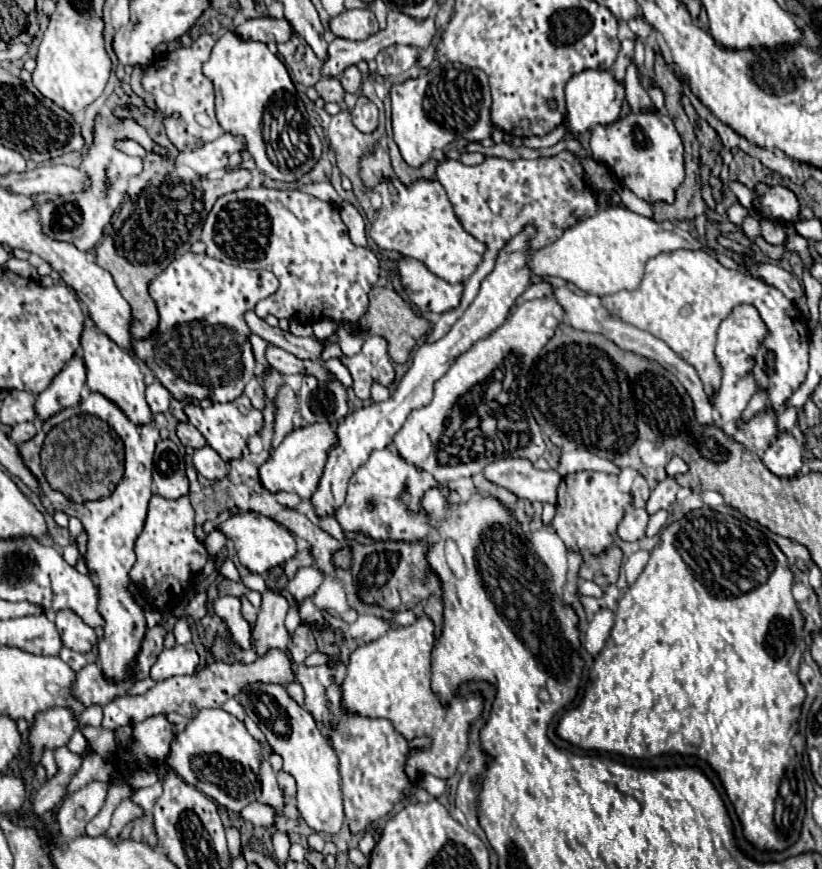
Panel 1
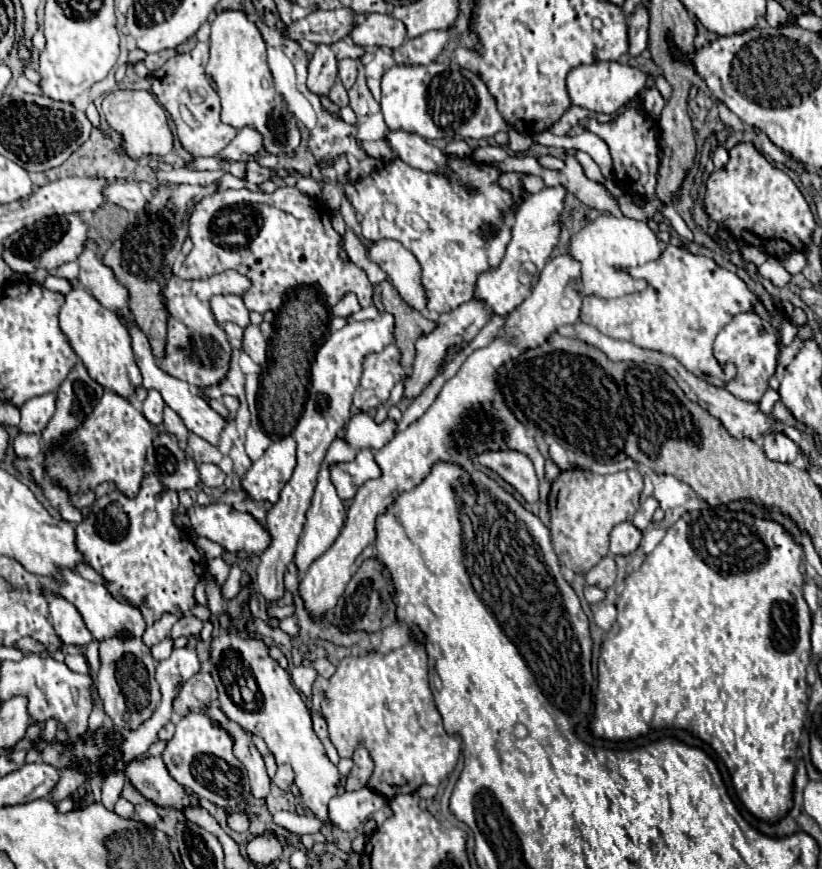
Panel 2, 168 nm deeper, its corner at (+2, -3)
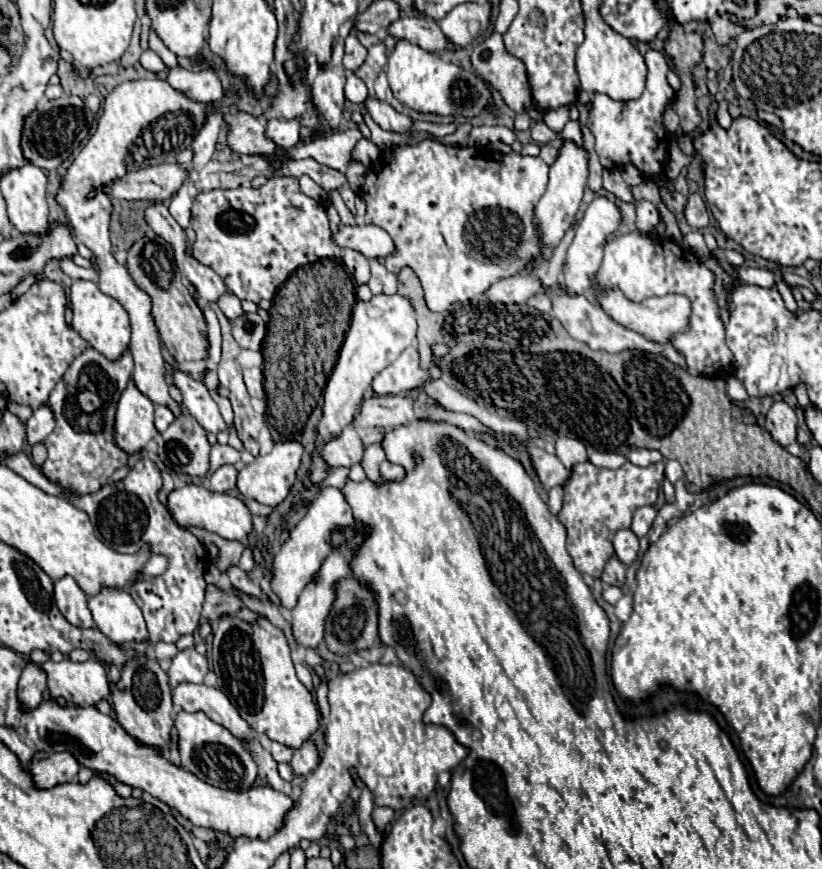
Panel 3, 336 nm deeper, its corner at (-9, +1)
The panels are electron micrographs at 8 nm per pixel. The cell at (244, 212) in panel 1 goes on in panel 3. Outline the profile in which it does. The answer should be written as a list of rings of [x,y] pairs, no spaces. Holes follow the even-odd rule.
[[[272,178],[260,188],[234,188],[234,190],[210,190],[198,194],[192,206],[192,228],[196,232],[194,258],[212,268],[228,286],[228,290],[240,300],[274,300],[274,292],[286,282],[286,278],[300,266],[312,264],[320,258],[340,258],[340,248],[334,244],[334,234],[328,226],[324,204],[312,200],[300,192],[296,178]]]

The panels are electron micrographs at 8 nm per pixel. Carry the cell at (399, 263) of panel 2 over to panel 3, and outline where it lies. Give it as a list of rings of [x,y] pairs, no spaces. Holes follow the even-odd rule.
[[[342,226],[334,240],[340,248],[352,248],[366,258],[386,258],[394,254],[394,240],[390,234],[378,226]]]

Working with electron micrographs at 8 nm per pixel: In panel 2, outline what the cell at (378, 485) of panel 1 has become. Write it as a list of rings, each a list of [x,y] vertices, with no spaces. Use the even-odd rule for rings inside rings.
[[[363,448],[357,452],[355,460],[341,462],[329,466],[331,482],[339,494],[341,500],[349,500],[355,496],[357,488],[365,484],[371,478],[379,478],[379,466],[373,460],[373,452],[369,448]]]

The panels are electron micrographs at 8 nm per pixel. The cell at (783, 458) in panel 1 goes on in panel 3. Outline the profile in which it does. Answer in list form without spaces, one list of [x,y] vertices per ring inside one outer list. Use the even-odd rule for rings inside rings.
[[[774,402],[766,414],[766,430],[782,446],[796,444],[796,414],[786,402]]]

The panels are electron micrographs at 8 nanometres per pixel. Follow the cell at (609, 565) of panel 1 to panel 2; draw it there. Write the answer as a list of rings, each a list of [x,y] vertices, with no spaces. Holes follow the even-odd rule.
[[[605,556],[599,564],[595,564],[587,574],[585,574],[585,580],[589,586],[597,586],[601,590],[607,590],[609,586],[613,586],[615,582],[615,560],[611,556]]]

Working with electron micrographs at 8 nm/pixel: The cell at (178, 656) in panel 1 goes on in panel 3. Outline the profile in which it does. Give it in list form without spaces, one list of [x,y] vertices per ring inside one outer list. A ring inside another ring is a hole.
[[[186,648],[180,650],[170,668],[168,668],[168,676],[170,676],[170,687],[176,688],[182,682],[194,682],[194,684],[202,684],[204,676],[208,672],[208,660],[206,656],[198,654],[196,648]]]

